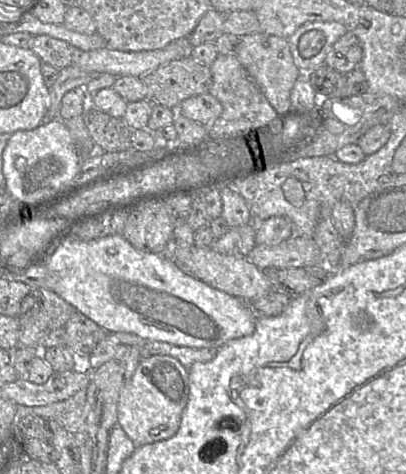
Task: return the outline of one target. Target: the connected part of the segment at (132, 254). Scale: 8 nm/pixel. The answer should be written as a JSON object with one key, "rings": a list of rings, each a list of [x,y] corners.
{"rings":[[[122,234],[108,235],[89,241],[81,240],[76,236],[67,238],[55,249],[54,253],[46,262],[45,267],[49,271],[49,277],[46,281],[46,288],[53,290],[66,302],[72,305],[76,311],[93,320],[97,325],[109,333],[126,332],[135,334],[145,339],[167,342],[183,347],[219,348],[230,340],[252,334],[255,329],[256,317],[255,313],[253,313],[253,310],[249,308],[250,301],[243,301],[207,285],[192,275],[185,274],[177,267],[173,260],[166,258],[162,254],[148,253],[134,248]]]}

